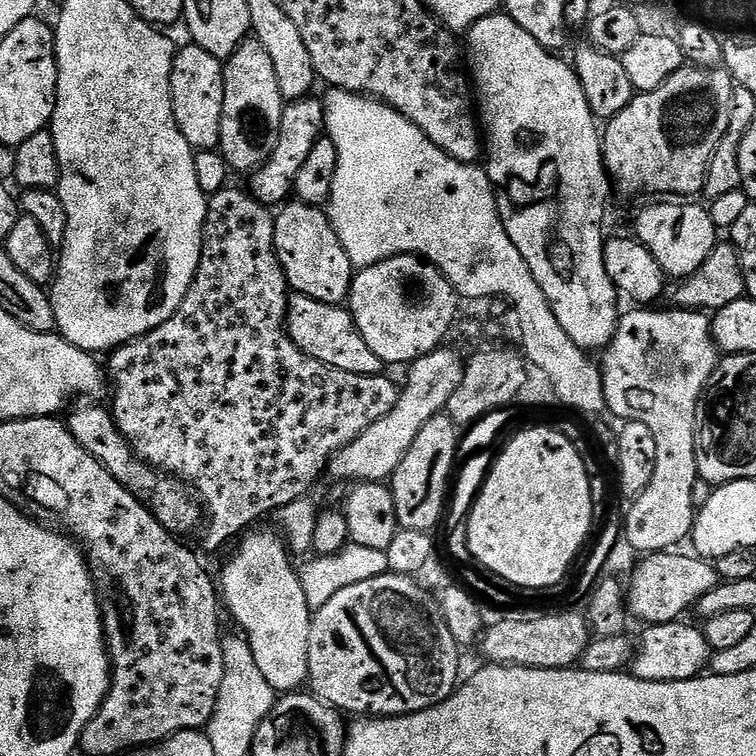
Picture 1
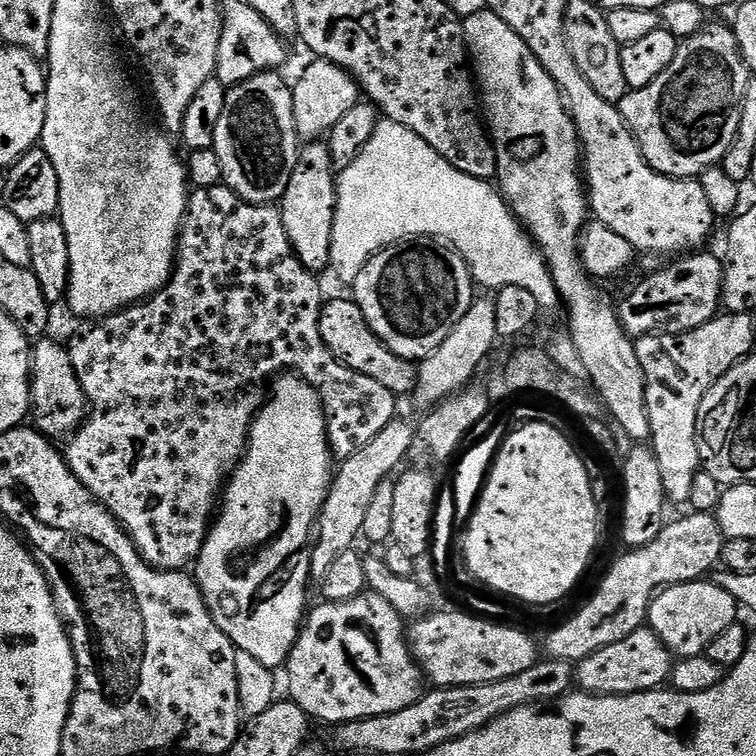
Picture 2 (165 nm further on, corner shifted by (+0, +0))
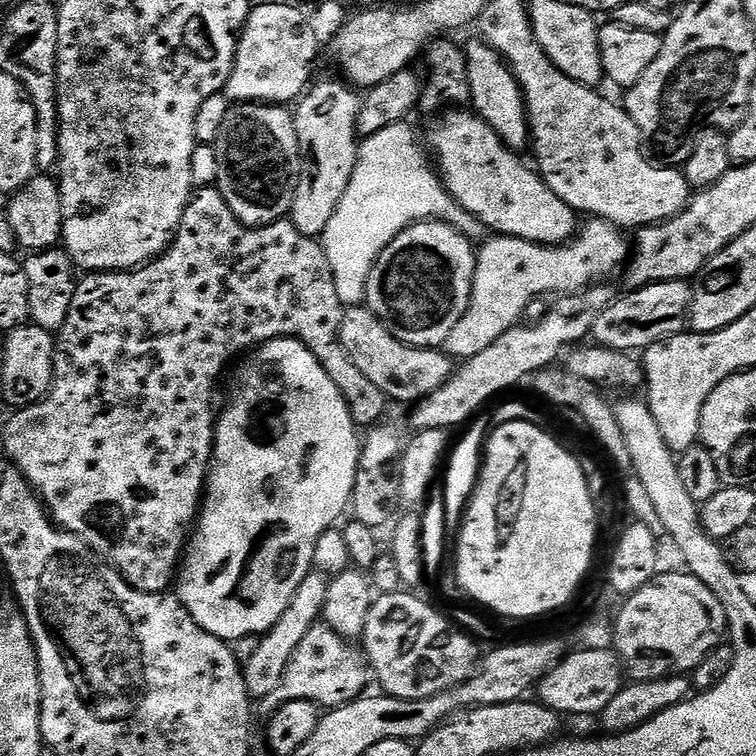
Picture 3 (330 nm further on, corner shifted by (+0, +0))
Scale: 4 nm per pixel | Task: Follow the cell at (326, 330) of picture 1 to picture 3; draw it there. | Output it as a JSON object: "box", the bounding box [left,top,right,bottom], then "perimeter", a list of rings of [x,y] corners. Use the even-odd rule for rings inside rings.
{"box":[340,306,454,406],"perimeter":[[[348,306],[340,323],[340,341],[350,354],[350,362],[388,396],[389,401],[401,400],[407,406],[424,400],[438,386],[442,386],[454,371],[453,357],[440,348],[411,348],[406,342],[394,338],[390,330],[367,306]]]}

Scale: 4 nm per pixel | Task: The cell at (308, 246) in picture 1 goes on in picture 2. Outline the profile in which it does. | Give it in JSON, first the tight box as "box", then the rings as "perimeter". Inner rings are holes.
{"box":[278,143,337,274],"perimeter":[[[305,143],[300,149],[300,160],[290,174],[290,186],[286,186],[286,194],[278,204],[286,238],[304,269],[313,274],[320,274],[323,268],[327,269],[332,263],[330,242],[336,213],[337,181],[333,168],[327,143]]]}

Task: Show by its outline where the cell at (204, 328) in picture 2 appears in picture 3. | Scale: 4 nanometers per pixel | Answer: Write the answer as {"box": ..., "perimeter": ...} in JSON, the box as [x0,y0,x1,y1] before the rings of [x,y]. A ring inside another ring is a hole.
{"box":[3,186,390,593],"perimeter":[[[215,186],[197,188],[192,193],[192,199],[188,201],[188,208],[184,211],[175,240],[162,255],[127,272],[93,272],[85,275],[77,283],[74,302],[70,302],[66,322],[56,336],[56,350],[52,354],[54,362],[52,389],[38,403],[11,413],[12,417],[4,428],[3,455],[7,456],[15,464],[16,469],[28,479],[29,486],[44,501],[49,516],[59,527],[85,540],[100,559],[107,560],[113,568],[123,574],[132,588],[137,588],[140,592],[167,593],[177,579],[190,529],[195,525],[202,507],[202,497],[208,479],[208,465],[212,462],[212,447],[216,441],[218,415],[216,383],[219,382],[224,367],[239,352],[247,353],[249,350],[255,350],[270,340],[281,338],[301,340],[310,350],[310,354],[318,358],[326,374],[330,374],[342,398],[346,398],[346,406],[350,410],[352,421],[357,426],[368,430],[385,419],[384,411],[390,407],[388,396],[382,394],[382,390],[378,390],[378,386],[374,386],[374,382],[370,382],[370,378],[366,378],[366,374],[362,374],[362,370],[358,370],[354,362],[350,362],[350,354],[346,354],[342,346],[340,323],[343,317],[344,308],[338,298],[338,290],[334,290],[334,274],[324,253],[324,245],[319,239],[302,234],[288,218],[276,220],[264,228],[247,228],[232,213],[230,206],[222,198],[219,188]]]}

